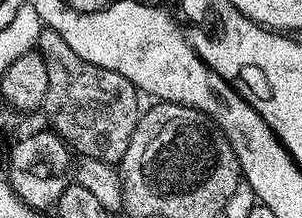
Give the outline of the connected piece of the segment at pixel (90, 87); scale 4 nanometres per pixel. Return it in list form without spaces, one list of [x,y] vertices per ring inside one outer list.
[[[43,29],[39,33],[36,50],[47,65],[48,82],[43,114],[49,118],[48,126],[54,132],[57,130],[56,134],[66,144],[71,143],[81,153],[80,156],[120,164],[137,128],[139,88],[118,71],[83,61],[83,57],[79,57],[79,53],[75,53],[75,49],[71,49],[67,41],[63,41],[63,37],[54,31]]]

